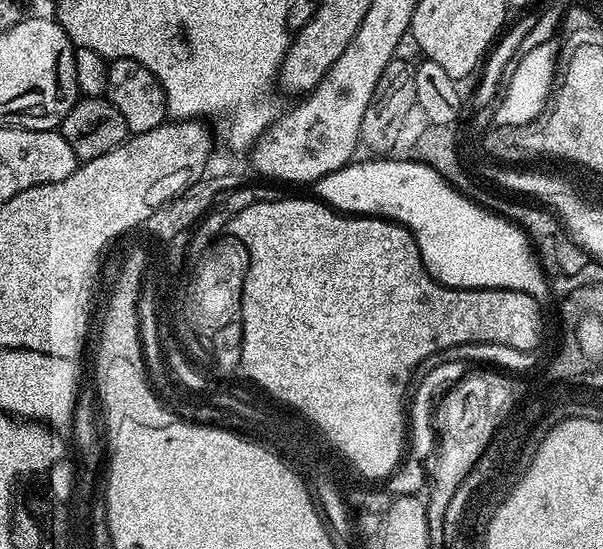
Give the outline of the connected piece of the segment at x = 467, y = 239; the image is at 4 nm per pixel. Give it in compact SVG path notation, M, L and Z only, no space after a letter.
M364 158L360 160L361 164L357 162L349 162L344 167L334 170L330 174L326 174L322 179L315 181L314 189L315 195L319 197L323 203L327 204L329 208L336 209L341 214L363 214L373 218L387 218L395 223L404 225L413 236L416 237L416 245L420 248L420 253L424 259L424 265L428 268L428 273L441 284L448 285L449 288L494 288L497 290L507 290L510 292L521 292L522 294L530 294L535 300L544 302L547 301L548 296L548 282L549 277L544 271L544 267L540 265L540 261L536 258L536 253L532 247L532 243L528 241L528 236L520 228L517 228L511 220L505 218L503 215L497 214L495 216L492 212L487 212L484 208L479 208L476 204L471 204L467 200L467 195L461 194L453 185L449 184L444 177L439 176L438 173L430 166L425 164L418 164L411 158Z

